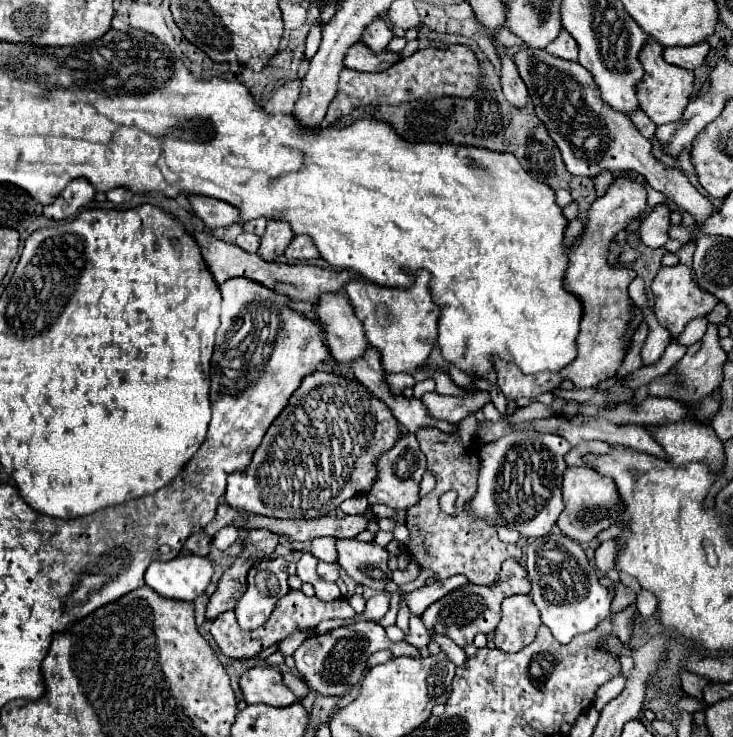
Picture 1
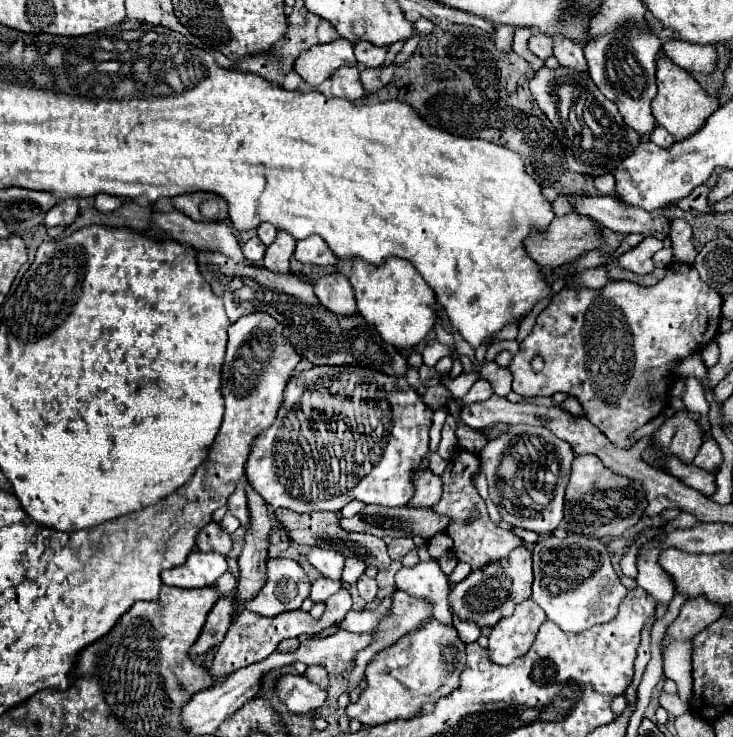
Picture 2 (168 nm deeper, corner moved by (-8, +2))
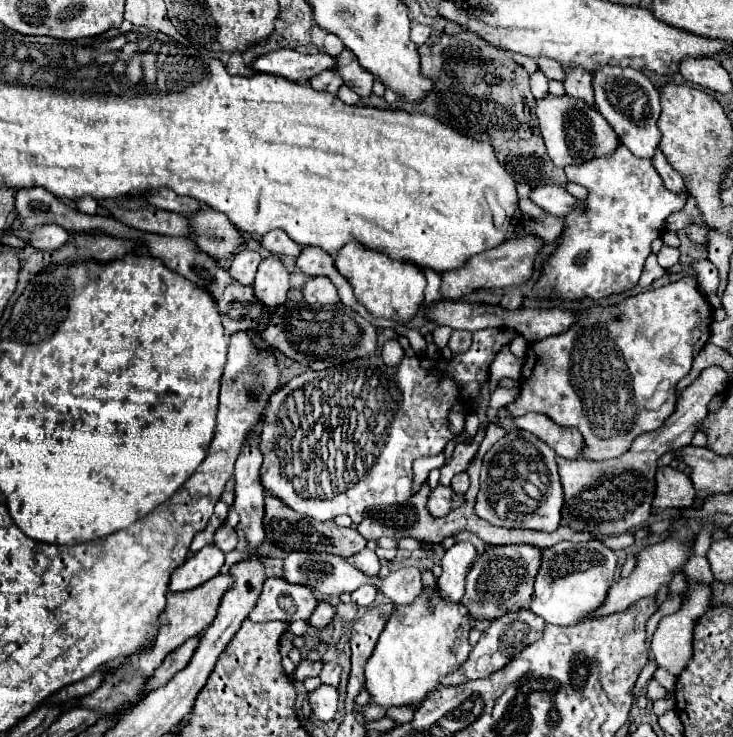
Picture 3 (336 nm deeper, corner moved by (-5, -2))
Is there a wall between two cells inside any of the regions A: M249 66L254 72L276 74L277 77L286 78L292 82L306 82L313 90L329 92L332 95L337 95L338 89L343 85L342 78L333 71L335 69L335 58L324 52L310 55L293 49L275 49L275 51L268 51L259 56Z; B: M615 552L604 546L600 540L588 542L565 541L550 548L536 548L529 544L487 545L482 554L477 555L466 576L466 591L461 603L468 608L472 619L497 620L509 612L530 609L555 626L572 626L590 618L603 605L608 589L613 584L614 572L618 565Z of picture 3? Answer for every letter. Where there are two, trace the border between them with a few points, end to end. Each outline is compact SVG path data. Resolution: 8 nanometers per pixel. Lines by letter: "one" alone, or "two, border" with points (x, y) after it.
A: two, border (332, 70), (327, 69), (317, 73), (306, 82)
B: two, border (543, 549), (532, 587), (534, 596), (530, 608)

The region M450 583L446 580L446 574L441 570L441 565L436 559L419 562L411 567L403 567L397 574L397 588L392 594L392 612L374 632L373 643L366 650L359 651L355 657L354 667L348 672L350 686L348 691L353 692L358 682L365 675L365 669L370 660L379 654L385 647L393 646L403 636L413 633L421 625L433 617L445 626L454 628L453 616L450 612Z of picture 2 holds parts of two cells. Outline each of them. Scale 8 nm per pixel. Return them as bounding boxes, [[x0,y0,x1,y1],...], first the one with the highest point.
[[397,559,454,628],[348,590,432,692]]

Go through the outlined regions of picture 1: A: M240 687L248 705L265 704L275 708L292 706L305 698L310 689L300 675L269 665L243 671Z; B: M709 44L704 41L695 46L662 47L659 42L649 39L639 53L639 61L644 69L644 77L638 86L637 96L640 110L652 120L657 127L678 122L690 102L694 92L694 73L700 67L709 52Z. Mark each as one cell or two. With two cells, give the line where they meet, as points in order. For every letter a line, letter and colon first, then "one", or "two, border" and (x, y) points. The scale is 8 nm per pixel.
A: two, border (283, 670), (282, 681), (299, 699)
B: two, border (663, 47), (661, 54), (669, 63), (692, 71)

